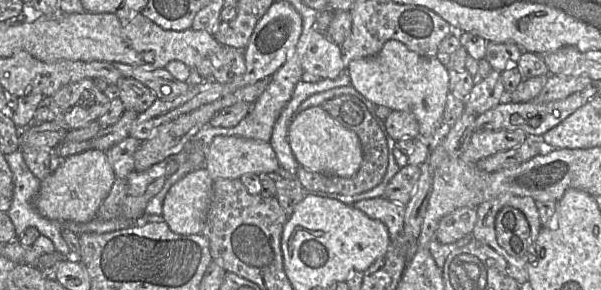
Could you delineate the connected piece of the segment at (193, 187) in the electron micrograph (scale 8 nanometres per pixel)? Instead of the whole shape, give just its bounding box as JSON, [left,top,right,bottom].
[163,168,214,234]

